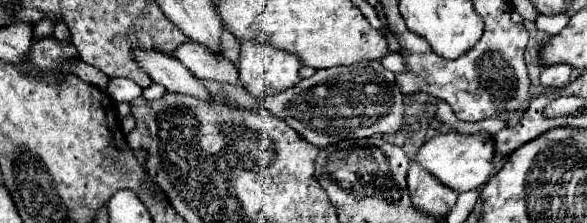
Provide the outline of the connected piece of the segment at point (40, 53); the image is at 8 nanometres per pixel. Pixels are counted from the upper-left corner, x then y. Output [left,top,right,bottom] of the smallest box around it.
[30,37,78,71]

